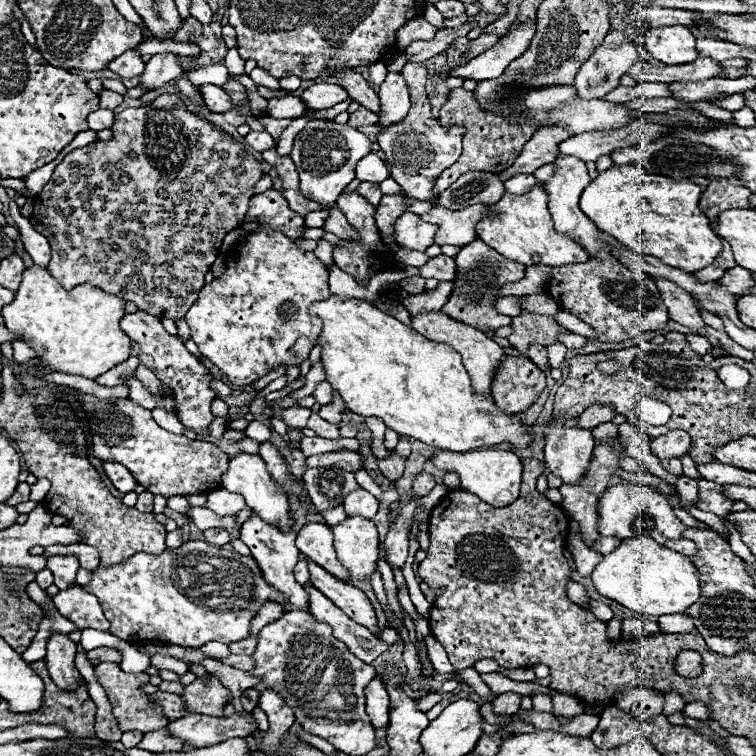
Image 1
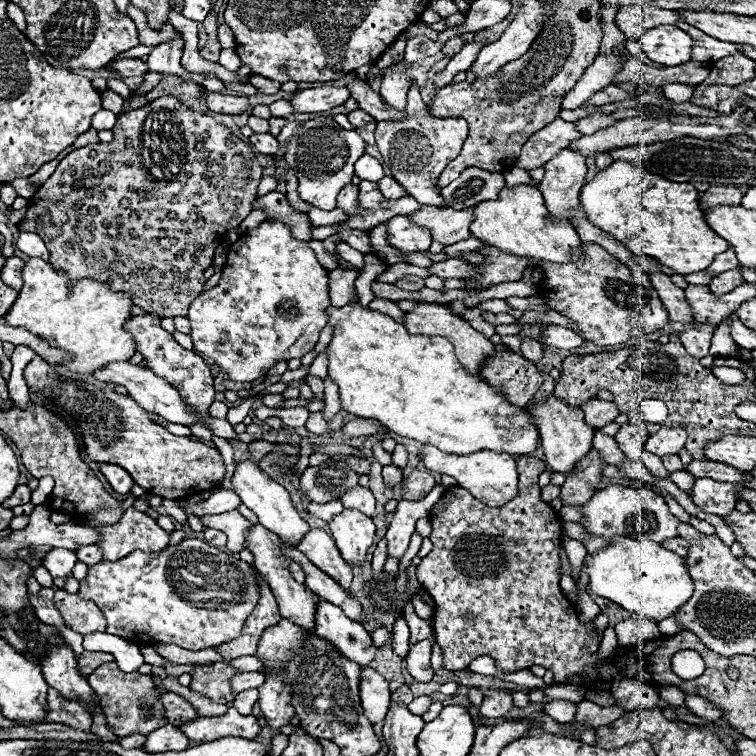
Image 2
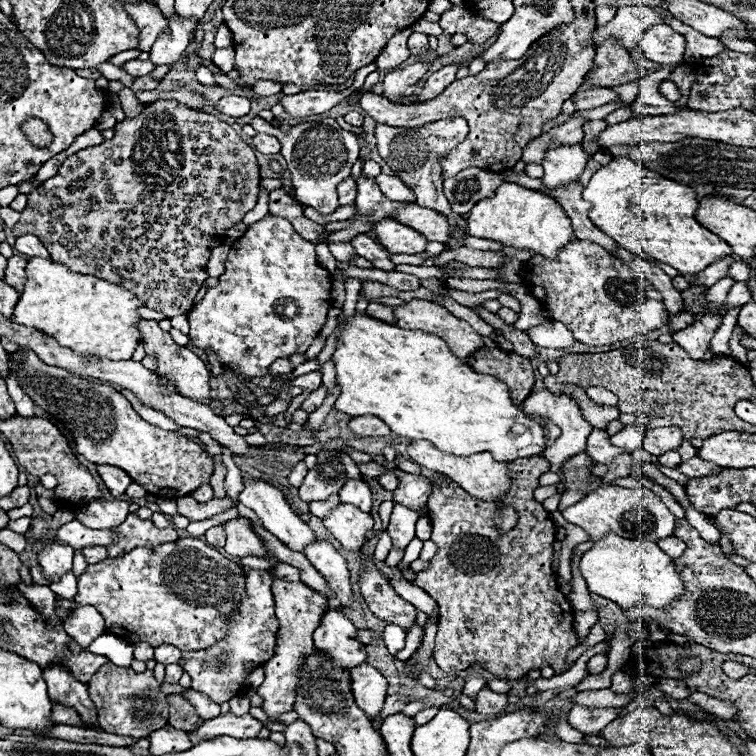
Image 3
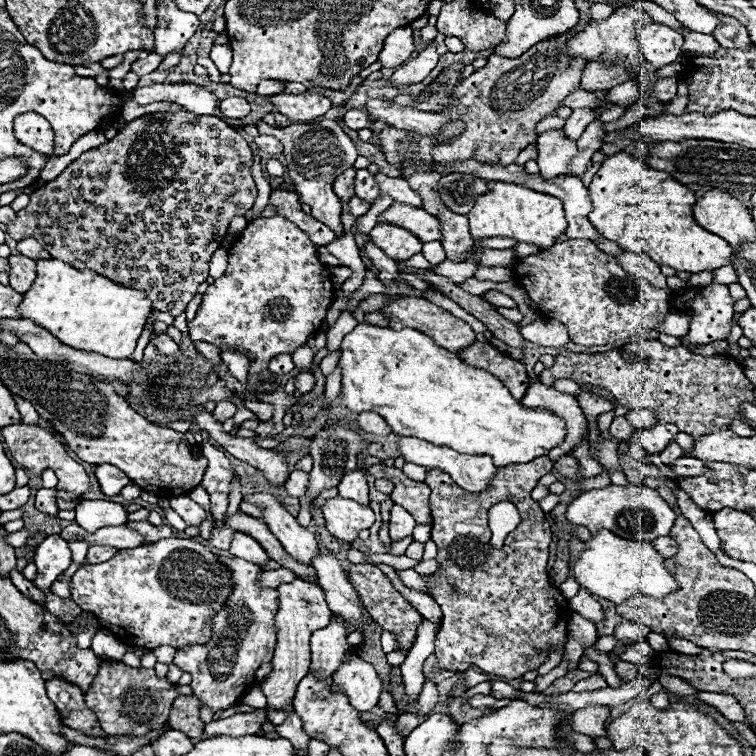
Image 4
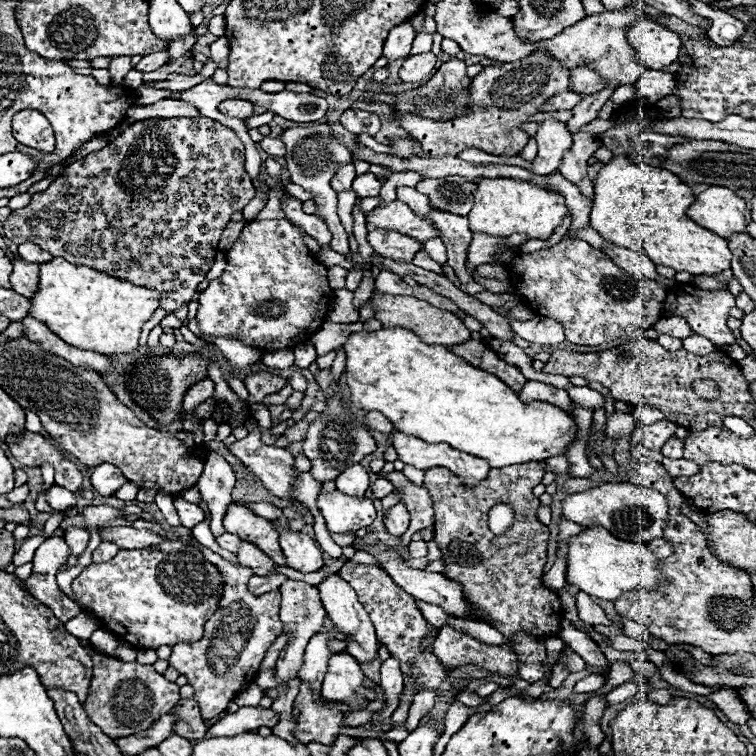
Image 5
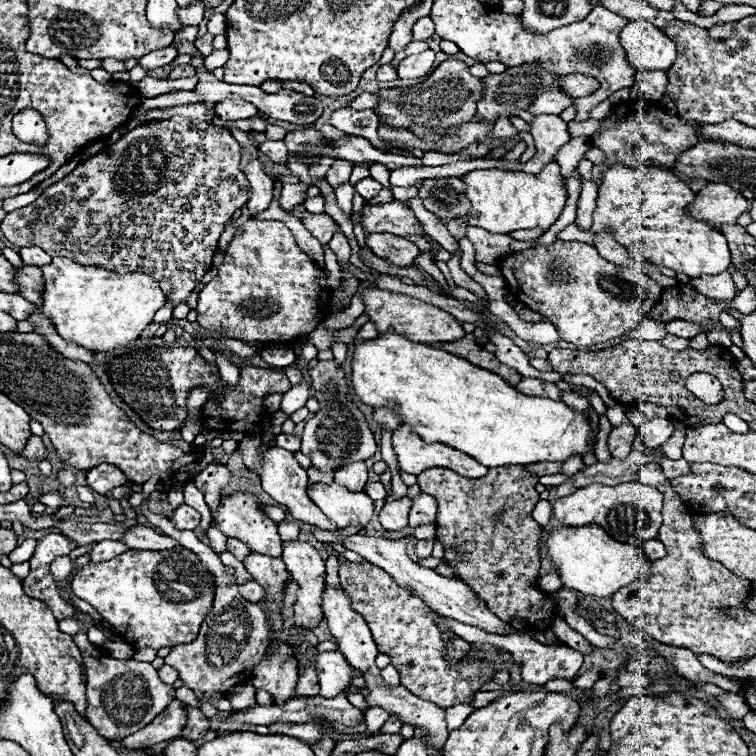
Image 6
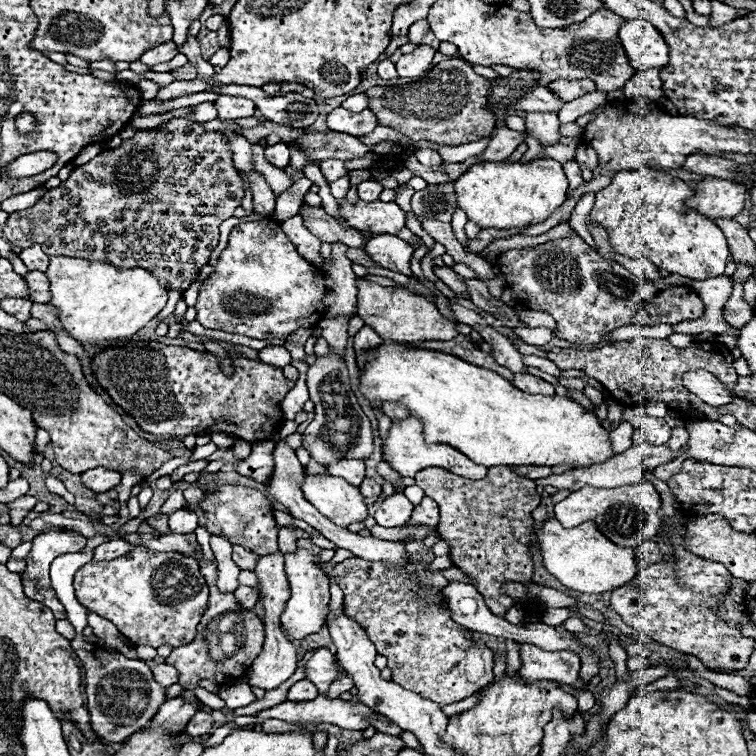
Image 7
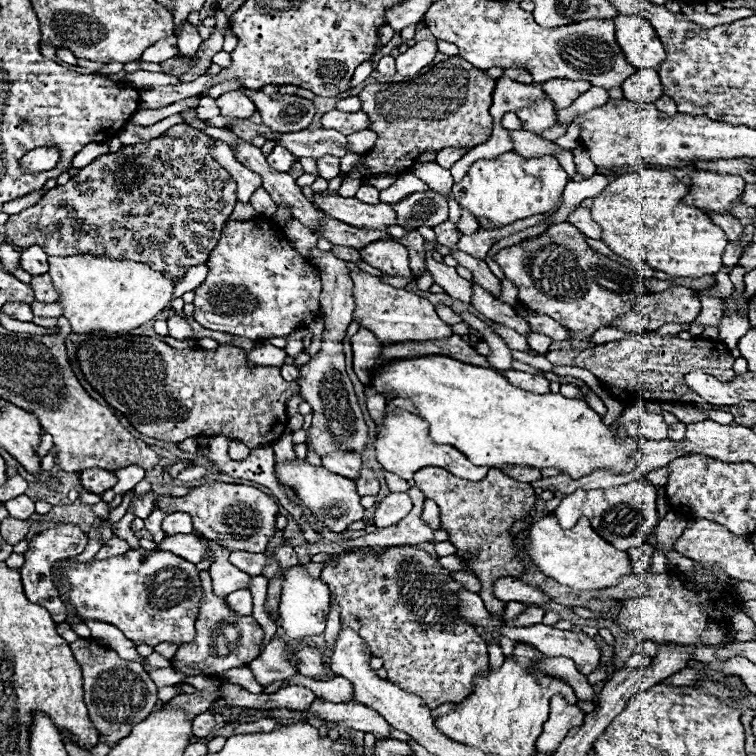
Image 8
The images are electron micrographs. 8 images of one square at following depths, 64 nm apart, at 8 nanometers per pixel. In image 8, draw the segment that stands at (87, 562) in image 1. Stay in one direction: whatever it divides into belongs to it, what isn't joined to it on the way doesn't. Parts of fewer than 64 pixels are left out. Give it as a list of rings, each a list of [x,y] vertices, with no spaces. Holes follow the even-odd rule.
[[[112,536],[110,540],[106,540],[106,542],[102,544],[102,548],[98,550],[96,558],[110,558],[110,556],[116,556],[116,554],[124,554],[124,552],[128,552],[128,548],[130,548],[128,542]]]

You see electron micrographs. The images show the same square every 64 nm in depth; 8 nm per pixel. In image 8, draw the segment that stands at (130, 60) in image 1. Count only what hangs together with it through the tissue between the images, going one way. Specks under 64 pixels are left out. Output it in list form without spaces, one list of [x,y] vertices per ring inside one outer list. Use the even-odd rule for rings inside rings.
[[[164,38],[156,44],[152,44],[148,50],[144,50],[142,60],[144,62],[164,62],[168,58],[174,58],[178,54],[178,46],[176,46],[176,38]]]

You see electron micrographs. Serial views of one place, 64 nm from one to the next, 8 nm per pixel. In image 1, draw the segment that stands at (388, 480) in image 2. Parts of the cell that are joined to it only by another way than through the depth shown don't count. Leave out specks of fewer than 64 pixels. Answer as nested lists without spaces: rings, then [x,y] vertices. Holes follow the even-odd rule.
[[[390,450],[390,458],[378,462],[380,472],[382,472],[390,482],[396,482],[396,480],[402,476],[402,472],[404,472],[404,464],[406,464],[406,460],[398,458],[398,456],[394,454],[394,450]]]

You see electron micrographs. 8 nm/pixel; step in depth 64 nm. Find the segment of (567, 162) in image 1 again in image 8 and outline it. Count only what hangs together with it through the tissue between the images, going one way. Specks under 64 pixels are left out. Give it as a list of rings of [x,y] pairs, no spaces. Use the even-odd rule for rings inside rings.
[[[546,98],[538,100],[538,102],[532,102],[528,108],[520,108],[514,114],[524,122],[522,124],[524,130],[530,130],[534,134],[554,126],[554,106]]]

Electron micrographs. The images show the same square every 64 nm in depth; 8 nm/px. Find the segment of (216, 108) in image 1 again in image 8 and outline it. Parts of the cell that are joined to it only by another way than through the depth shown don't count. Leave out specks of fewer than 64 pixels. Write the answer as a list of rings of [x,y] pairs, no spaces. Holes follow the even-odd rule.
[[[232,90],[232,92],[224,92],[220,98],[216,98],[218,102],[218,108],[220,108],[220,114],[222,116],[228,116],[228,118],[238,118],[238,120],[244,120],[244,118],[250,118],[254,114],[254,102],[244,96],[242,92],[238,90]]]

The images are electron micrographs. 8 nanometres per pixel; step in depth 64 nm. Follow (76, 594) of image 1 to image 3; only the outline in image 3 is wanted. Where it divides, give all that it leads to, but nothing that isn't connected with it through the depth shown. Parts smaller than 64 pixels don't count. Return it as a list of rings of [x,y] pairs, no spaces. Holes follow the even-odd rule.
[[[78,604],[72,610],[72,616],[64,620],[64,630],[82,648],[88,648],[88,644],[104,632],[104,618],[96,612],[94,606],[80,606]]]

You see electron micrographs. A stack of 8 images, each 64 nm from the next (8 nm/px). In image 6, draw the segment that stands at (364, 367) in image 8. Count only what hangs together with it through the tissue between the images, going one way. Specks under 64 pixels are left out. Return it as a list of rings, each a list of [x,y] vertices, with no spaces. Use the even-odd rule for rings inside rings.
[[[366,322],[356,334],[356,342],[368,342],[374,338],[378,338],[378,332],[376,332],[376,326],[372,322]]]

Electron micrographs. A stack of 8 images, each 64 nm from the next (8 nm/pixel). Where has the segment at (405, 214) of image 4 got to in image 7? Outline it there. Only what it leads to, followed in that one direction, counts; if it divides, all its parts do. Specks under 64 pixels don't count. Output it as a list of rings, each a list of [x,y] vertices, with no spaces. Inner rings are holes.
[[[338,200],[338,212],[340,216],[348,222],[348,226],[368,232],[372,230],[372,234],[396,234],[400,228],[406,226],[404,220],[404,212],[400,210],[400,206],[396,202],[346,202],[346,200]]]

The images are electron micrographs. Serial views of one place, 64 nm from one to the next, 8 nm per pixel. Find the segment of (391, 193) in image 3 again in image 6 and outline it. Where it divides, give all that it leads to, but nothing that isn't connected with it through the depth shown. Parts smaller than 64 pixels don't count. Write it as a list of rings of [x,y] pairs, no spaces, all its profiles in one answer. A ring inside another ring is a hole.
[[[412,198],[412,200],[410,200],[410,208],[412,208],[412,212],[416,214],[416,218],[418,218],[418,222],[422,224],[422,228],[426,230],[426,234],[428,234],[434,242],[442,244],[442,248],[448,250],[450,254],[456,254],[456,252],[460,250],[460,246],[456,244],[456,240],[452,238],[452,234],[448,232],[448,228],[446,228],[434,214],[430,214],[428,210],[424,210],[424,206],[422,206],[422,202],[420,202],[418,198]]]

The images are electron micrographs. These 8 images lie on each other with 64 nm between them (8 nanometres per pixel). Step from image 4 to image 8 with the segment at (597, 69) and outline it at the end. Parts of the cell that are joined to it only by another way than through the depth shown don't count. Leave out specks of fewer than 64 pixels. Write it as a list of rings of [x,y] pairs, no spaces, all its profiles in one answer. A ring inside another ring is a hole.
[[[554,78],[554,80],[548,80],[548,82],[540,84],[540,88],[554,102],[554,110],[560,112],[560,110],[572,106],[572,102],[580,94],[590,90],[592,84],[590,82],[572,82],[572,80],[564,80],[564,78]]]

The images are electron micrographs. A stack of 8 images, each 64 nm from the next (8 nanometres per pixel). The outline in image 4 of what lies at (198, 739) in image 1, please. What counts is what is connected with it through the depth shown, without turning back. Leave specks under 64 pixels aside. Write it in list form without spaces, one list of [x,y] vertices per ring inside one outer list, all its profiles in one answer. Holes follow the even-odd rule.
[[[254,710],[254,712],[240,712],[222,720],[214,720],[206,724],[204,738],[212,736],[246,736],[257,734],[264,724],[268,722],[266,710]]]

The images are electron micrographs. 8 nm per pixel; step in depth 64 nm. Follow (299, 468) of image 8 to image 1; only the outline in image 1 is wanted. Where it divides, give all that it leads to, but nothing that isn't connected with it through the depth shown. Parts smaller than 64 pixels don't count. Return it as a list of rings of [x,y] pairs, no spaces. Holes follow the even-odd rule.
[[[346,516],[344,522],[332,526],[332,532],[338,558],[352,574],[352,580],[372,576],[380,544],[374,522],[362,516]]]

